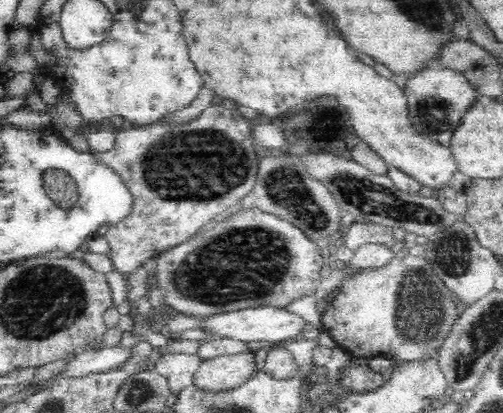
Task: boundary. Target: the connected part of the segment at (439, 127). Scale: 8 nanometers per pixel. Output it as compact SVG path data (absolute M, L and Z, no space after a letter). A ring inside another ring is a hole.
M430 65L413 77L409 77L403 90L408 101L407 110L413 127L419 134L435 139L447 148L451 146L453 132L457 130L463 116L479 96L477 89L463 73L436 65Z

